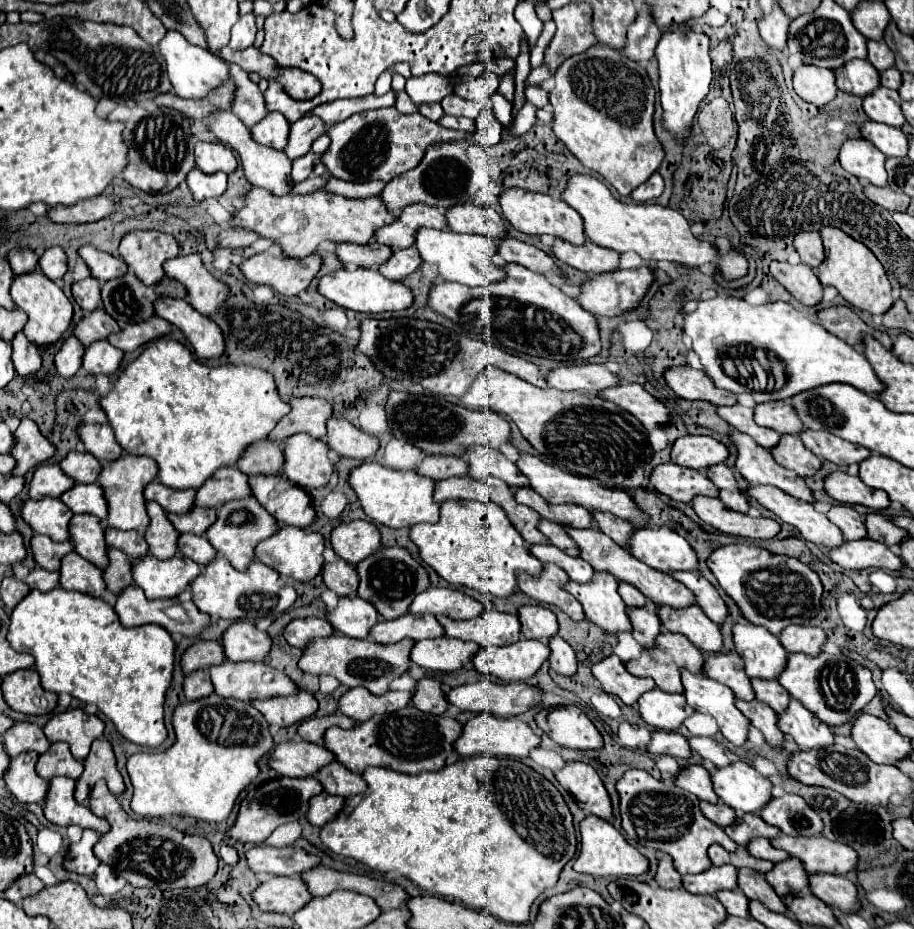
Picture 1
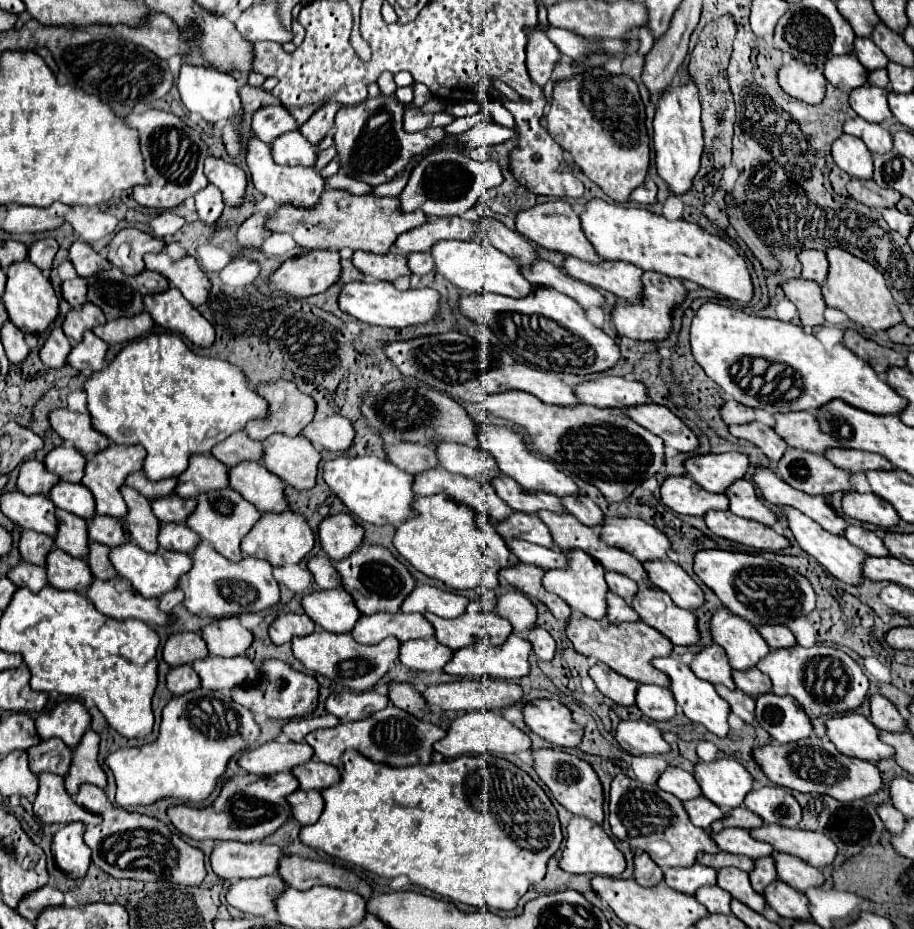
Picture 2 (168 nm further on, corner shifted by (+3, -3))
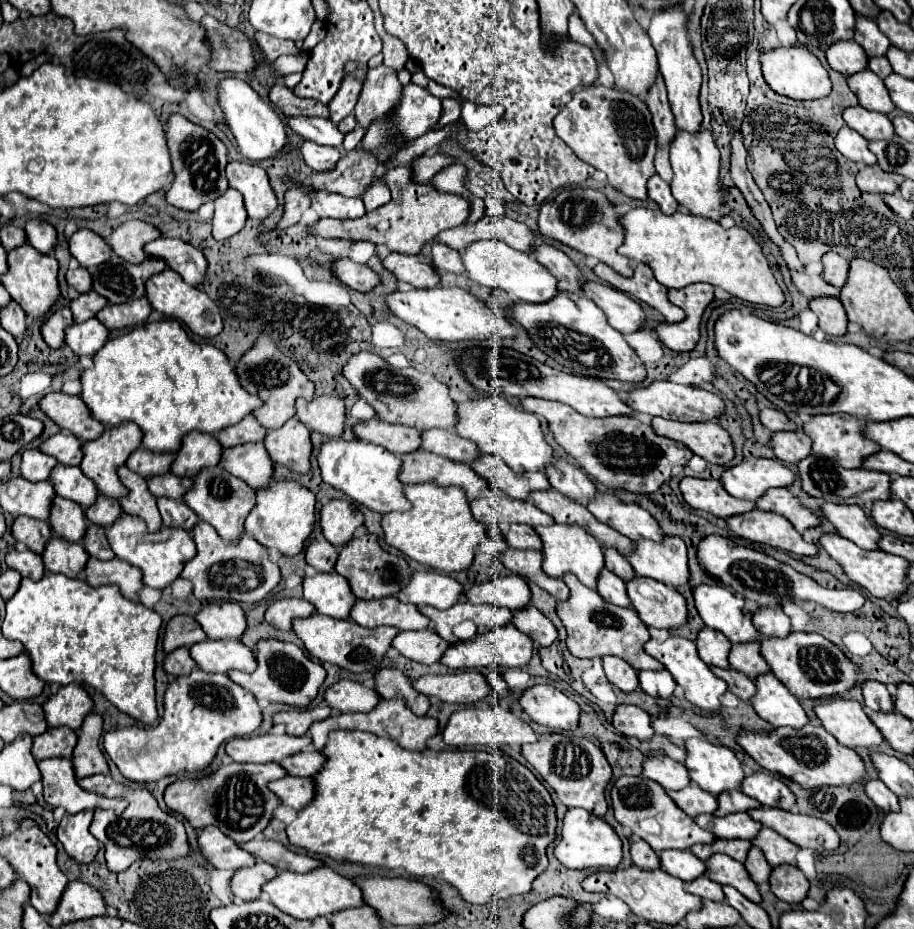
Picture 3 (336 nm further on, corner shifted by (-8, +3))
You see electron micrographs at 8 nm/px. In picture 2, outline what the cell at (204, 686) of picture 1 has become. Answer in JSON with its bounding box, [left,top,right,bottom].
[167,663,201,695]

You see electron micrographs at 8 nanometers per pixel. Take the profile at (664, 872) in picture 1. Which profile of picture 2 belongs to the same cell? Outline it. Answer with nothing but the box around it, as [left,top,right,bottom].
[633,849,663,887]

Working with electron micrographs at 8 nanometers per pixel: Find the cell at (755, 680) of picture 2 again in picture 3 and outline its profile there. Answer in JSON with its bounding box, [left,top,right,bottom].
[728,645,770,679]

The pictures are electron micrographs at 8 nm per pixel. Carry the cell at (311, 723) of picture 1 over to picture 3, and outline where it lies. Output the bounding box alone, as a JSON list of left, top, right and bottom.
[274,703,332,735]

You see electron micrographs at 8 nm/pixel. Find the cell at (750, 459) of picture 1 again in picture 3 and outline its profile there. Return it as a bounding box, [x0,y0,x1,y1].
[820,501,880,549]

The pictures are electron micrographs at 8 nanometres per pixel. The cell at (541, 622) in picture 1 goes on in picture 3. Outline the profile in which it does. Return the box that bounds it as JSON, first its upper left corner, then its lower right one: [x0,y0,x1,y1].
[466,575,532,611]

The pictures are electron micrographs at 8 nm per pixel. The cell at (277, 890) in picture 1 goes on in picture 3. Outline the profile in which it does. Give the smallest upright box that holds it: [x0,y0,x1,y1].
[232,861,278,903]

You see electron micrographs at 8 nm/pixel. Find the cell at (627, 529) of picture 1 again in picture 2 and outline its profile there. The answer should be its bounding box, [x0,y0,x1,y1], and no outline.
[561,495,603,529]

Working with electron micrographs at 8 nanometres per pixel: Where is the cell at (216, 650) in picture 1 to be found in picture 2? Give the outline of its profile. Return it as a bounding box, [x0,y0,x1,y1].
[163,631,207,667]

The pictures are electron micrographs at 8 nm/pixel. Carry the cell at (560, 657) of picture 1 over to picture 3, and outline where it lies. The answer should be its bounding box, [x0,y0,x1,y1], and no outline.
[512,605,558,647]

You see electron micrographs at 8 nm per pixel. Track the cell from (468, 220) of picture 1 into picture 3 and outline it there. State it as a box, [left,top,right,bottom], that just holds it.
[530,245,584,291]

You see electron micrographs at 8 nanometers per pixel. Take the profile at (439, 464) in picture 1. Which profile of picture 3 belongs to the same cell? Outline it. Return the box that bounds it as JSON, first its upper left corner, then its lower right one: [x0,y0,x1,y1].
[354,419,422,455]

